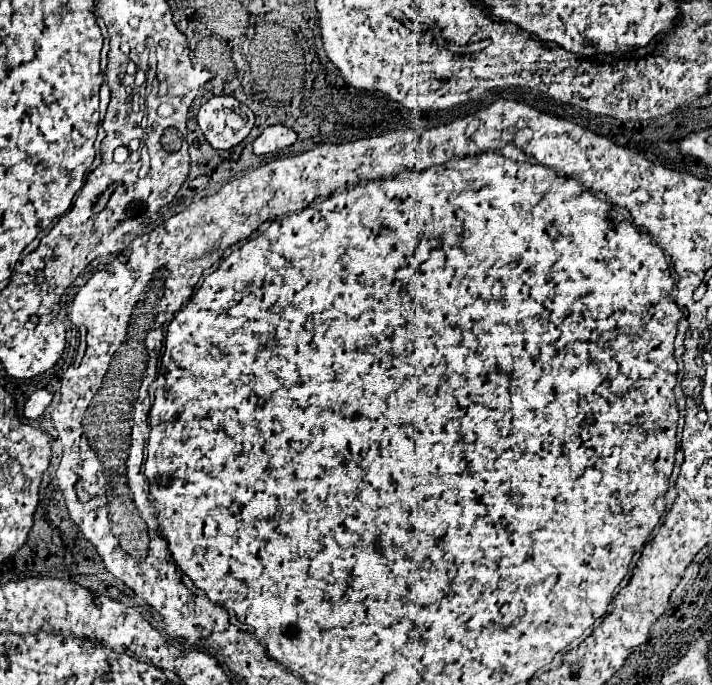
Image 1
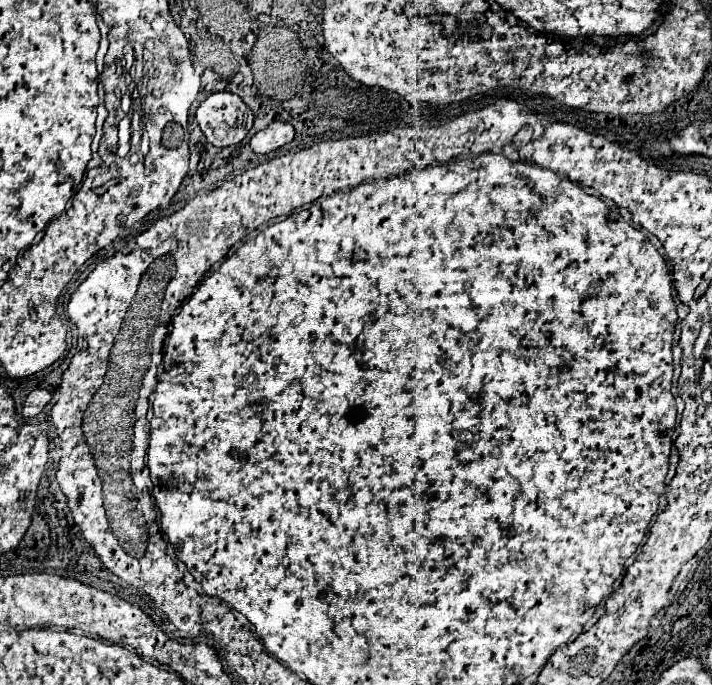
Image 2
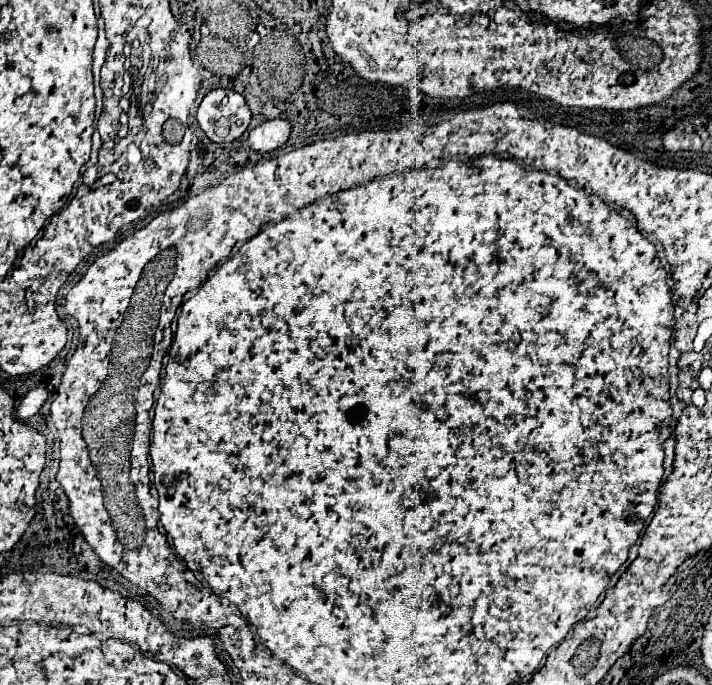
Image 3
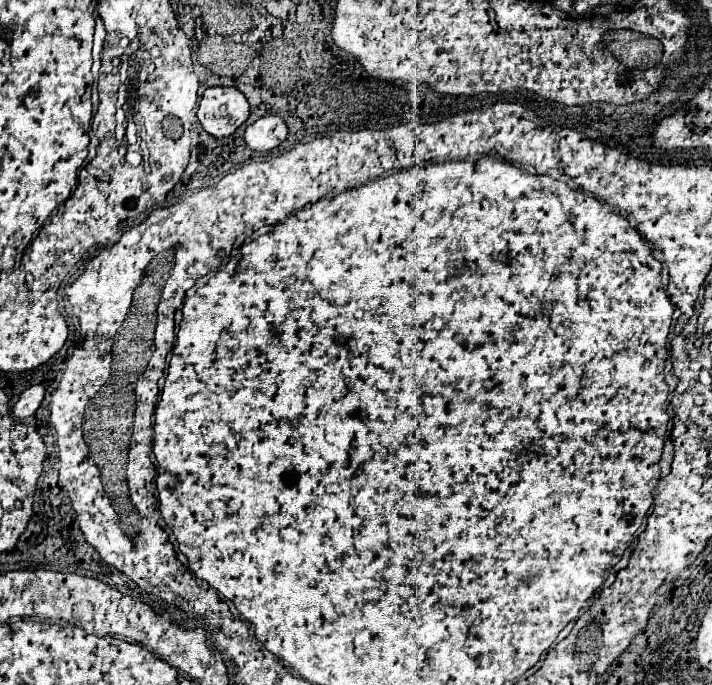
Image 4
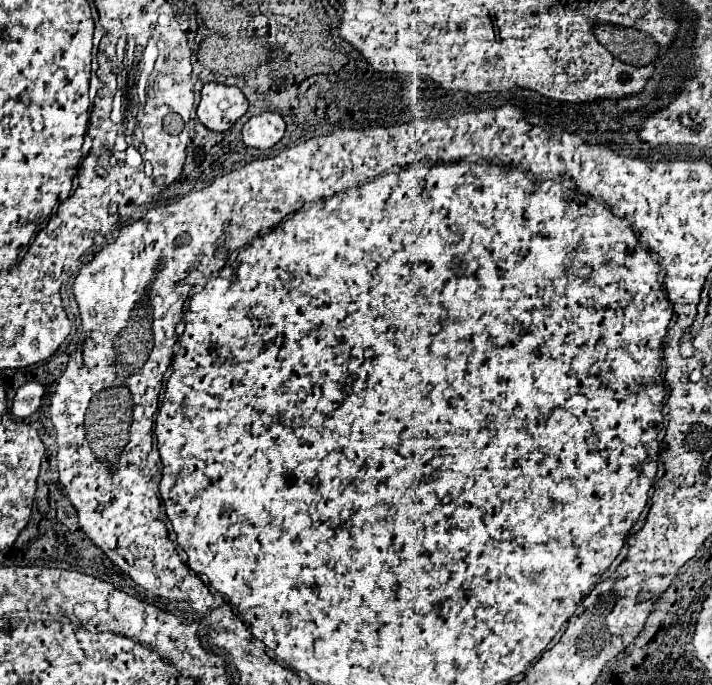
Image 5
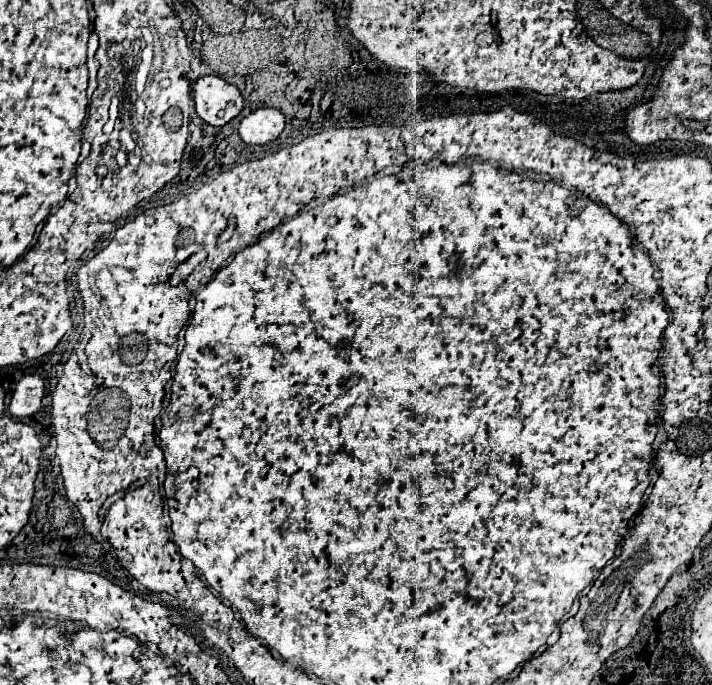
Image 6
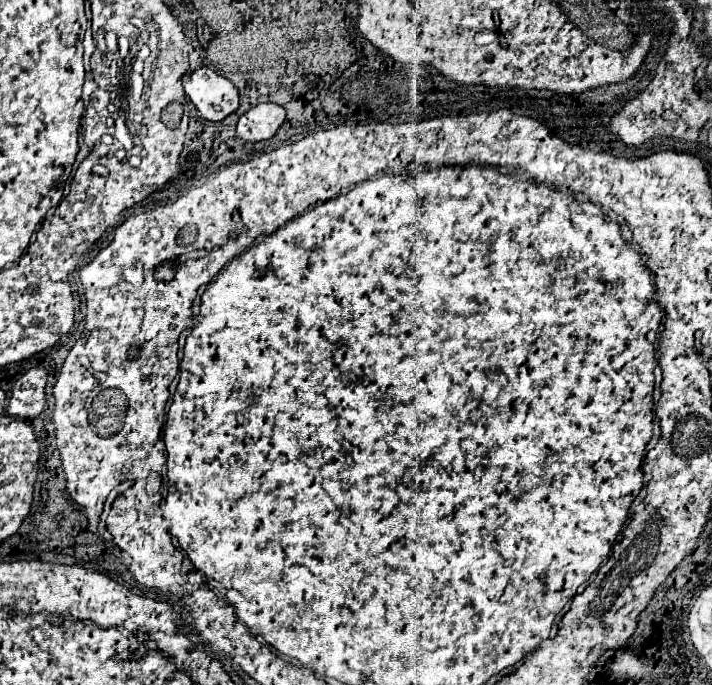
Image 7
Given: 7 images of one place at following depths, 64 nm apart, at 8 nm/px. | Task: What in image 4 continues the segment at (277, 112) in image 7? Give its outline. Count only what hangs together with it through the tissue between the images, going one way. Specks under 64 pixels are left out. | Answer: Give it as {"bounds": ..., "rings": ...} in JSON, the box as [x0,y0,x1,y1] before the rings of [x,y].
{"bounds":[244,116,288,152],"rings":[[[264,116],[246,128],[244,140],[248,148],[264,152],[282,144],[286,140],[286,134],[288,134],[288,126],[280,116]]]}

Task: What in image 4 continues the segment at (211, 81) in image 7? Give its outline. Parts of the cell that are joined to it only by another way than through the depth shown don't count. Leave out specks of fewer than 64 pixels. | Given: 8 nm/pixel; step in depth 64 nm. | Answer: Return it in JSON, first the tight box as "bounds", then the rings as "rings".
{"bounds":[198,88,248,138],"rings":[[[208,88],[198,106],[198,120],[214,138],[234,134],[248,120],[248,116],[248,100],[238,88]]]}

